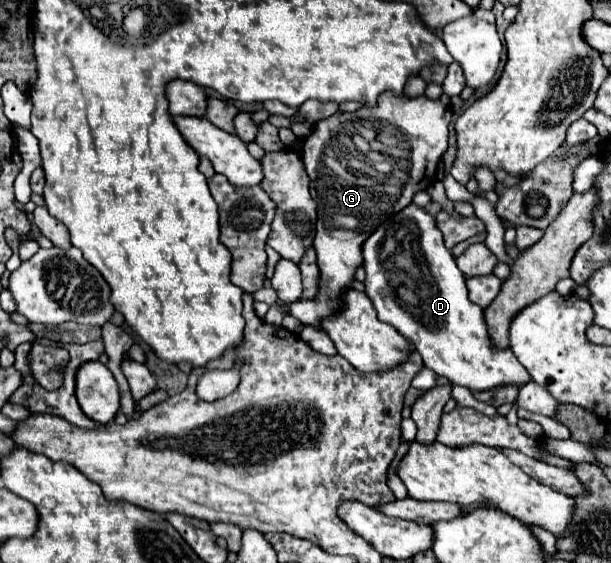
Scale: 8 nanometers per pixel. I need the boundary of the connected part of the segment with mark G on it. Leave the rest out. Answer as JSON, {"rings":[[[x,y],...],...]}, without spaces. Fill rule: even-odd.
{"rings":[[[381,95],[377,107],[361,107],[355,113],[335,113],[327,119],[315,123],[315,129],[309,137],[303,139],[301,161],[305,171],[311,179],[311,195],[317,201],[317,237],[315,237],[315,251],[317,263],[321,269],[321,283],[319,293],[301,305],[287,303],[289,313],[297,317],[305,325],[319,327],[319,319],[331,315],[339,307],[339,297],[345,287],[349,287],[355,269],[361,265],[361,243],[389,217],[405,209],[413,195],[425,191],[437,177],[437,163],[441,161],[443,153],[447,151],[447,125],[451,121],[451,109],[445,107],[441,101],[431,101],[425,95],[409,99],[405,95]],[[355,147],[373,147],[369,153],[361,155]]]}

